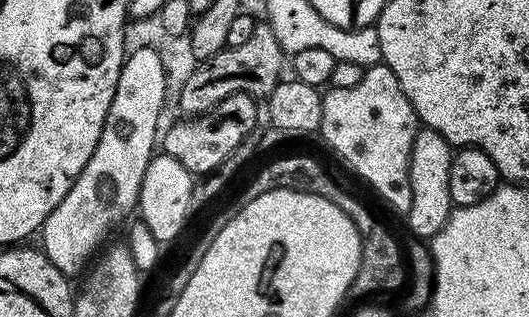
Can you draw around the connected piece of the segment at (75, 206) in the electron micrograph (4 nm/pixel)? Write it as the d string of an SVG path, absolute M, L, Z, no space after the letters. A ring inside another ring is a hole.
M141 48L122 61L116 94L112 94L100 142L96 142L88 166L84 166L64 202L52 210L40 229L41 251L67 278L74 278L82 267L85 269L103 247L102 239L130 211L135 211L144 174L156 152L156 120L164 107L167 107L164 65L154 48Z

